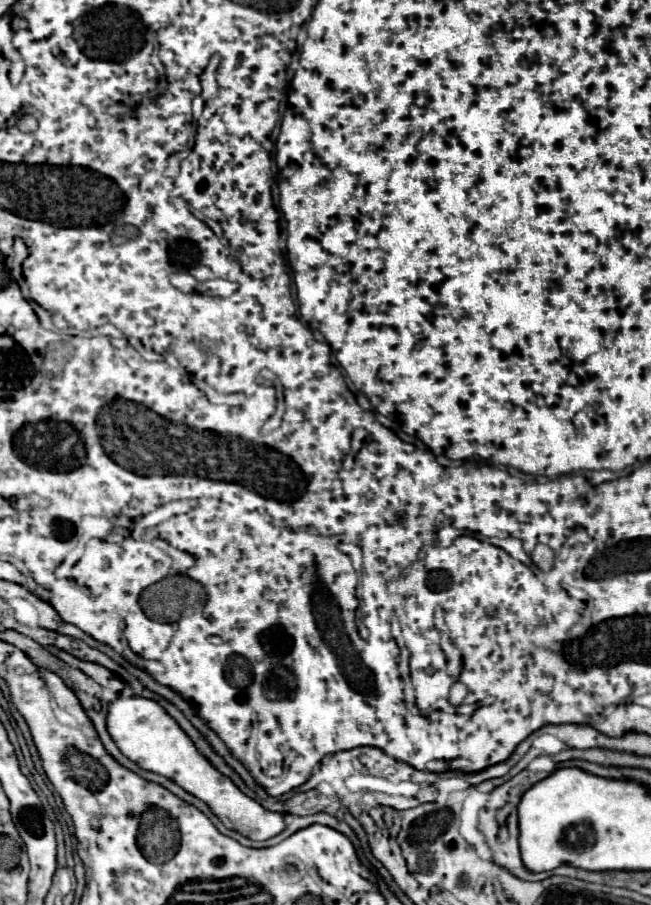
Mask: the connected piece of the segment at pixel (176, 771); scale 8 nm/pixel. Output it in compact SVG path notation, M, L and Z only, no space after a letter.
M140 696L114 700L110 706L110 716L106 718L106 726L110 728L112 740L116 742L116 746L126 758L136 762L144 770L152 770L172 778L186 792L204 800L226 828L236 830L248 836L250 840L268 840L284 830L286 826L284 814L262 808L256 800L246 796L228 776L218 772L198 752L190 736L176 724L176 720L156 700L148 700Z

